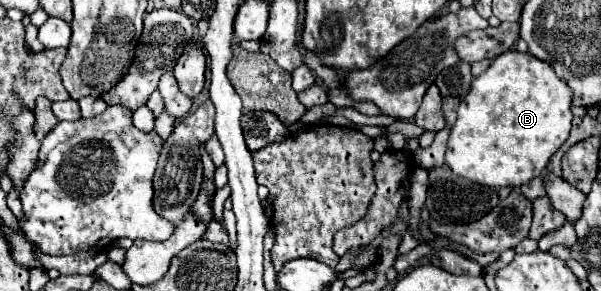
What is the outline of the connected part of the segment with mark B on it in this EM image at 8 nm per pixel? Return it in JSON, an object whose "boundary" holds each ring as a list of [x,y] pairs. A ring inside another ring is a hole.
{"boundary":[[[509,50],[495,58],[491,66],[473,80],[469,94],[461,100],[457,108],[457,120],[449,134],[445,162],[453,174],[475,184],[487,188],[519,188],[547,168],[551,156],[569,136],[571,118],[571,92],[567,84],[555,76],[553,68],[531,54]]]}

